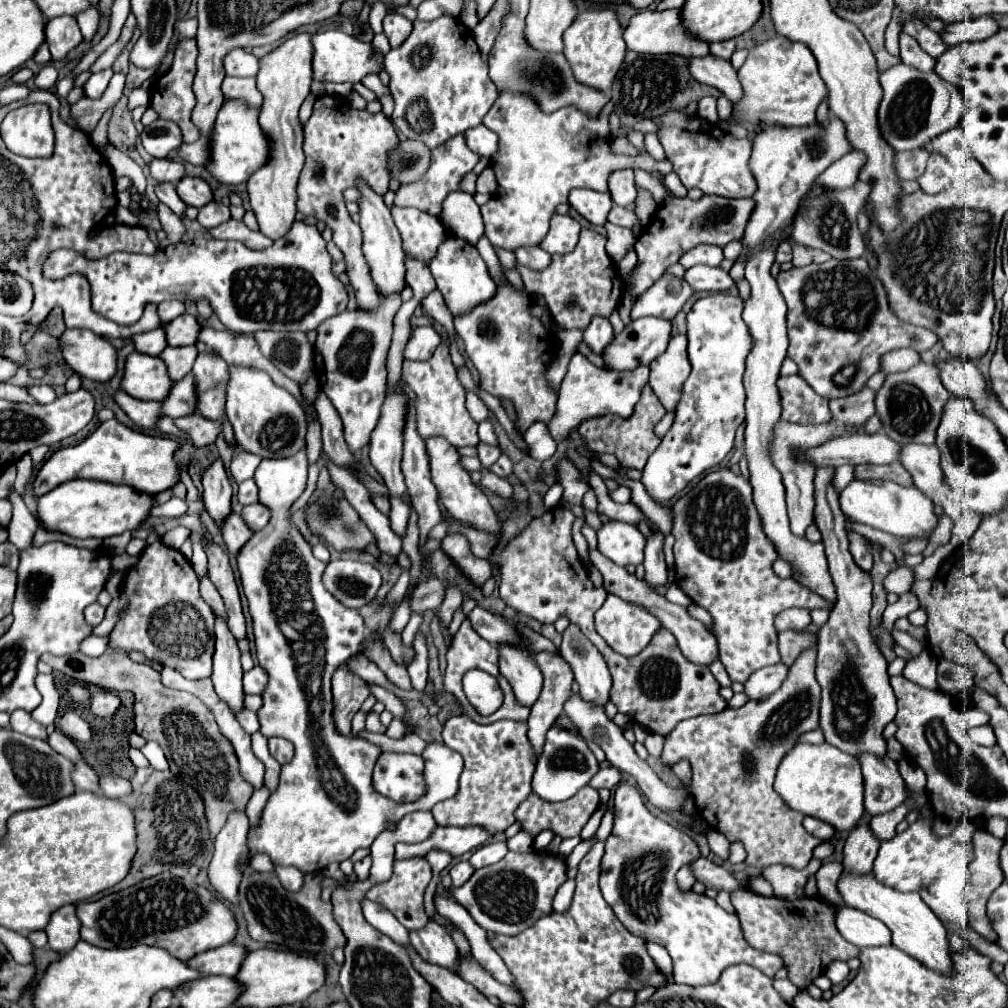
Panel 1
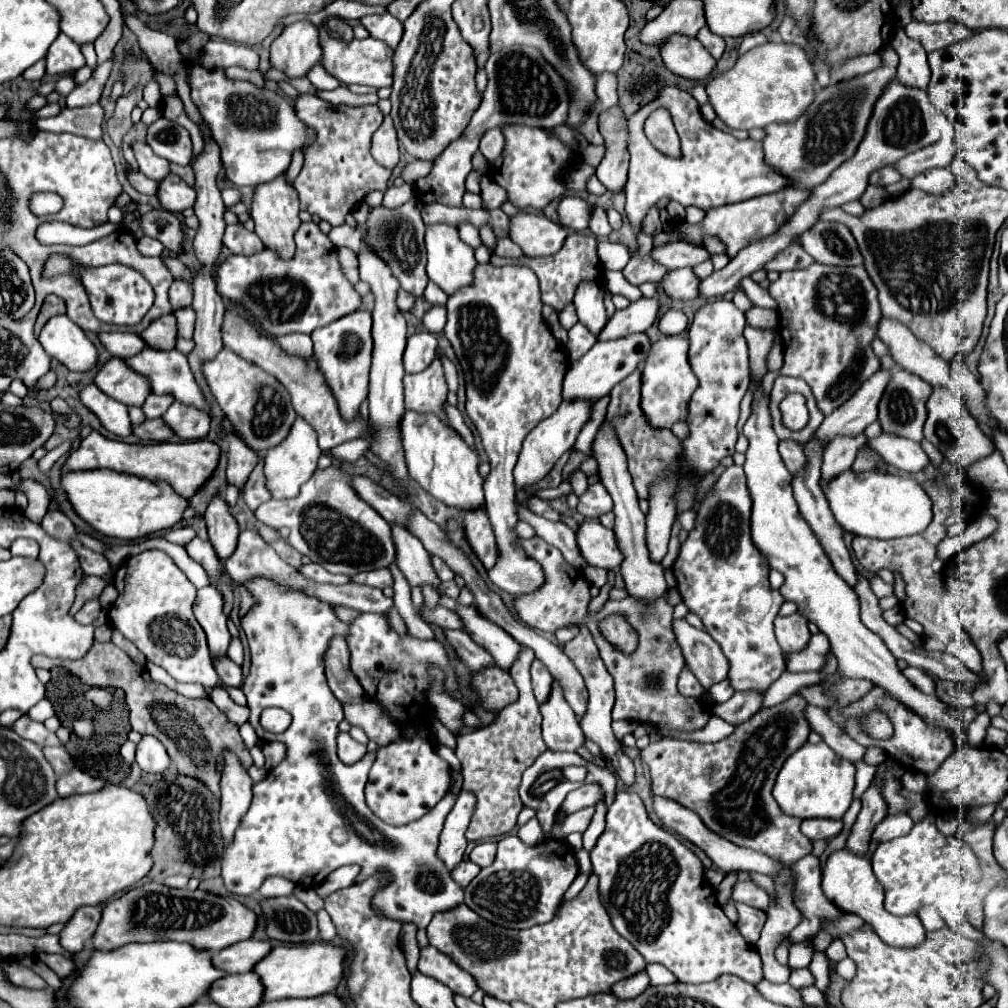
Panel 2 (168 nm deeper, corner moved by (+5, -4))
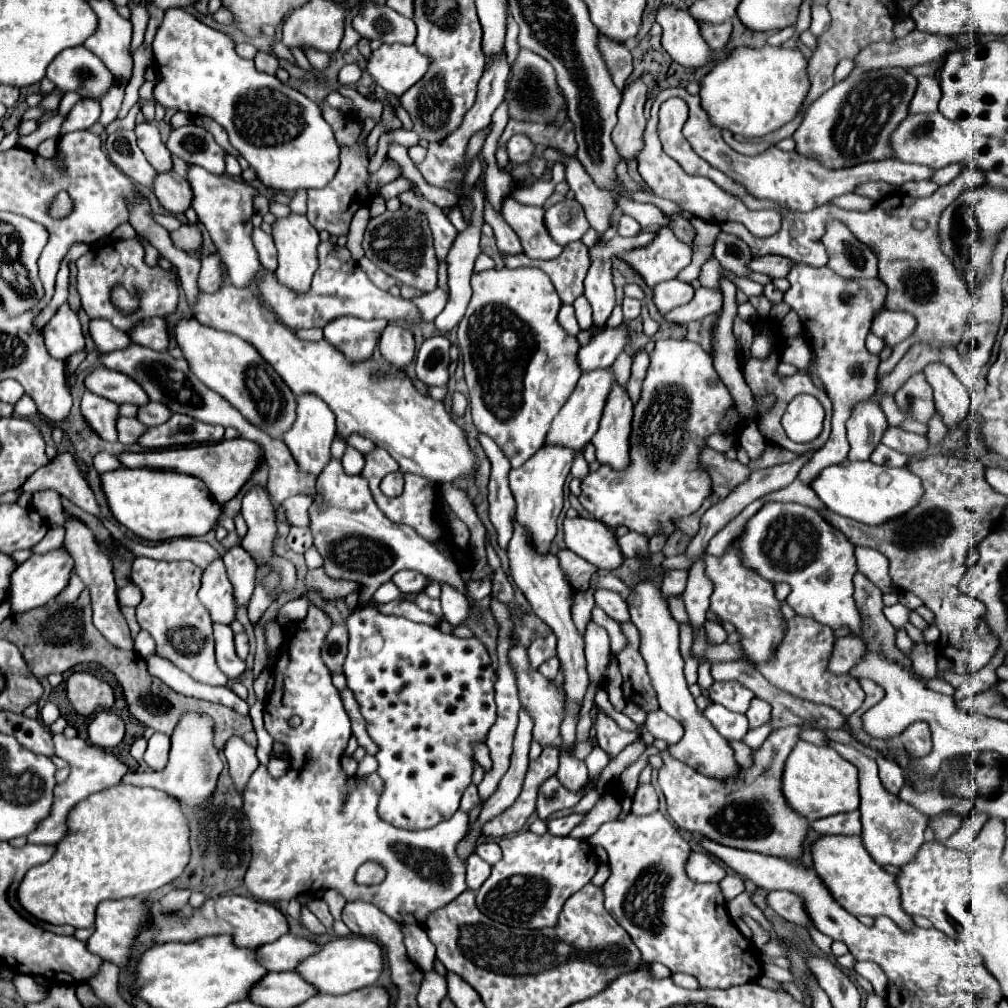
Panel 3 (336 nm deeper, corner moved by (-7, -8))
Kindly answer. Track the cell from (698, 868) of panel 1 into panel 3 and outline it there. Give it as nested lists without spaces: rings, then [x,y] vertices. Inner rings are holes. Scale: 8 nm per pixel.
[[[769,891],[767,895],[767,905],[781,915],[787,921],[793,921],[795,925],[805,925],[811,923],[805,909],[803,909],[803,901],[791,893],[791,891]]]

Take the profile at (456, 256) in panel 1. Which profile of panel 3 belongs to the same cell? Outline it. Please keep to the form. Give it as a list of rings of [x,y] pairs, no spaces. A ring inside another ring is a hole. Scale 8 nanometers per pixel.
[[[401,193],[399,195],[401,203],[407,203],[409,207],[415,207],[415,209],[423,209],[429,217],[429,227],[433,231],[433,237],[435,237],[435,249],[437,249],[437,259],[439,261],[445,261],[447,253],[451,251],[453,247],[453,241],[457,239],[457,229],[451,225],[451,221],[443,215],[443,211],[439,207],[435,207],[433,203],[429,203],[427,199],[419,199],[415,197],[413,193]]]

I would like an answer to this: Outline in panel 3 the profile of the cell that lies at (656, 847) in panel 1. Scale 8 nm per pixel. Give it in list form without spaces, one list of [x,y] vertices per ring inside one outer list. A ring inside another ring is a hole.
[[[661,811],[651,815],[629,813],[619,821],[603,825],[595,837],[589,839],[591,845],[601,845],[609,855],[611,877],[605,881],[605,909],[615,917],[615,921],[631,935],[633,943],[639,947],[643,961],[663,963],[671,973],[681,971],[693,975],[701,987],[727,989],[733,985],[743,985],[757,981],[761,977],[761,961],[757,957],[757,947],[751,939],[743,937],[733,925],[727,903],[719,885],[701,885],[687,877],[685,863],[687,853],[691,853],[689,843],[679,835],[679,831],[663,817]]]

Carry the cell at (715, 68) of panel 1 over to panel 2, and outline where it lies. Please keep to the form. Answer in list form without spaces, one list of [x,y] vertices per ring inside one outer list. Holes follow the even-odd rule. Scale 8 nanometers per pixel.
[[[669,37],[669,41],[661,45],[661,59],[667,65],[667,69],[671,69],[675,75],[699,81],[703,77],[707,77],[711,73],[711,69],[715,67],[715,59],[711,57],[711,53],[707,53],[707,49],[703,45],[699,45],[699,41],[695,37]]]

